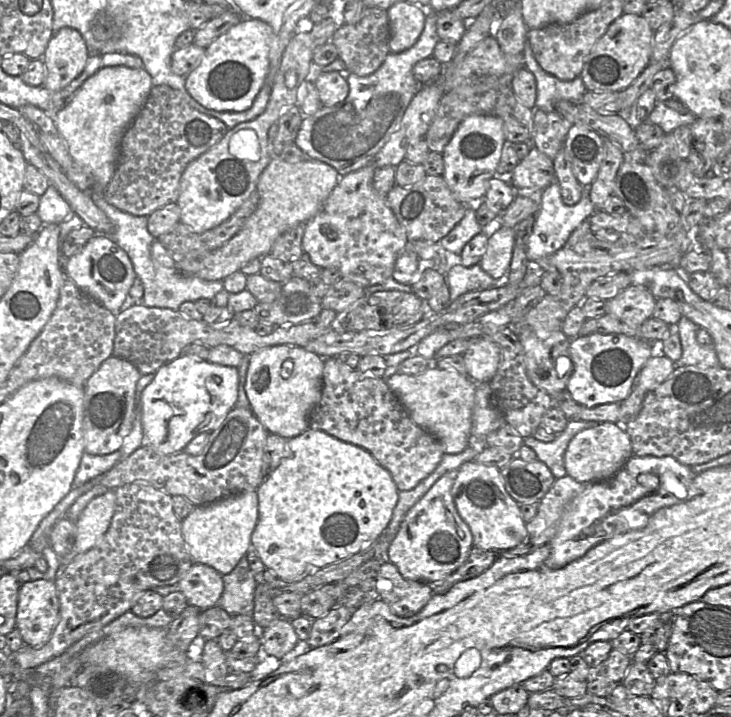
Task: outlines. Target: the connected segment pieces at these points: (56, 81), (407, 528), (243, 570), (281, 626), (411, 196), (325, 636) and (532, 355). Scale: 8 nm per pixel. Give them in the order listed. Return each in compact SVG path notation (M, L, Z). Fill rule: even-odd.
M61 28L52 35L45 53L46 77L43 86L58 92L70 84L83 71L89 57L81 34L72 28Z
M458 470L440 477L430 490L407 512L388 547L388 560L409 580L432 583L455 572L468 558L473 536L462 520L451 494Z
M243 556L236 567L222 578L224 590L218 605L231 616L252 616L259 578L251 570L247 556Z
M281 618L261 630L261 654L282 659L299 642L290 620Z
M426 175L411 186L395 184L385 199L405 230L408 242L417 240L439 242L460 222L470 208L470 204L455 198L442 175Z
M338 605L324 616L313 619L310 636L306 641L309 647L318 648L336 640L352 617L353 611L346 606Z
M531 329L520 332L519 340L525 352L529 379L550 396L565 390L572 375L569 370L571 339L562 331L540 339Z

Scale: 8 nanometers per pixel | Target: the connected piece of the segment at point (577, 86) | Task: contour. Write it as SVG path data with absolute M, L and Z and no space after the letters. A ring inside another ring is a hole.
M528 38L523 50L524 68L529 70L536 79L536 108L545 112L555 111L560 100L572 103L583 103L587 92L583 79L579 76L573 80L560 80L547 73L535 59Z

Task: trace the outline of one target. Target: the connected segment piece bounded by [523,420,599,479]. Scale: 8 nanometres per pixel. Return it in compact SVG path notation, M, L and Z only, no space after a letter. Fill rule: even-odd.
M569 420L566 428L551 442L537 440L533 436L525 437L523 444L532 448L537 458L547 465L556 479L567 475L564 454L570 440L580 431L592 428L596 421Z

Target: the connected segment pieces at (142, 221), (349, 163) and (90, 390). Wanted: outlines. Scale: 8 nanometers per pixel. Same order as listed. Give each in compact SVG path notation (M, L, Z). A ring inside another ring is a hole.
M92 194L93 202L99 207L114 225L114 231L109 236L121 249L123 249L133 266L136 277L142 282L143 297L141 303L148 307L169 308L178 310L184 302L195 302L199 299L214 300L223 289L223 280L207 281L196 275L181 273L177 268L166 268L154 263L151 257L151 245L155 238L147 229L148 216L134 216L123 212L109 204L103 194Z
M427 12L423 31L411 48L400 53L390 52L382 65L371 75L360 77L346 72L345 79L349 87L347 97L334 106L321 106L315 114L304 116L295 138L295 144L309 158L329 164L337 170L340 176L356 171L373 162L377 153L398 128L408 105L421 87L413 74L414 65L420 60L433 56L435 45L440 40L436 30L435 12Z
M111 355L86 381L83 402L84 451L106 455L120 449L133 427L136 385L142 374L129 361Z

